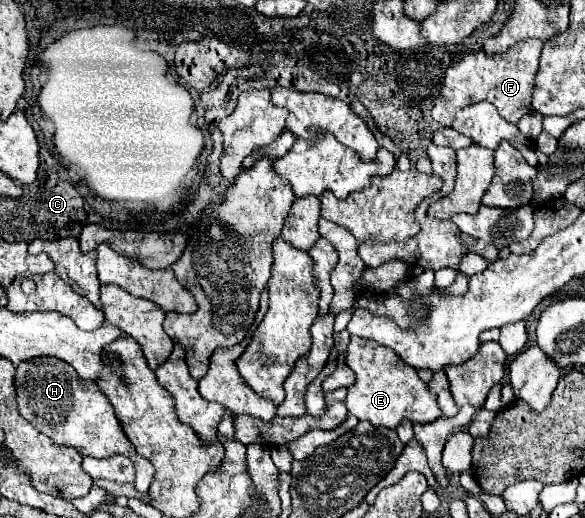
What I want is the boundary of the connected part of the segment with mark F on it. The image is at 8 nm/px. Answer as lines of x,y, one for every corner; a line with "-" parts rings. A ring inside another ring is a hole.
532,38
532,40
520,42
520,46
514,46
512,50
508,50
508,54
502,54
496,58
486,58
482,50
476,54
464,54
464,58
458,64
452,64
446,70
444,88
438,96
436,106
432,108
432,118
442,126
452,126
456,112
486,100
498,108
504,120
508,120
510,124
516,124
524,114
532,112
532,90
538,74
542,46
544,44
540,40

